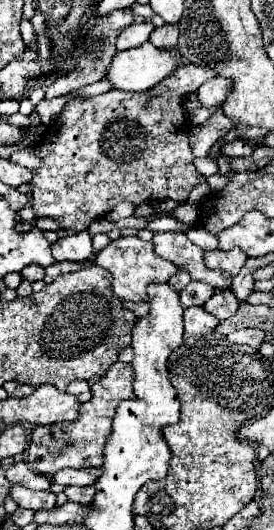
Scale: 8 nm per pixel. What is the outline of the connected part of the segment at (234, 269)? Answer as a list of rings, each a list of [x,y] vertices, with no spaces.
[[[234,248],[234,250],[212,250],[212,252],[204,254],[204,262],[206,262],[208,268],[224,270],[224,276],[228,278],[228,286],[230,286],[230,280],[244,266],[246,258],[248,256],[242,250],[238,250],[238,248]]]

